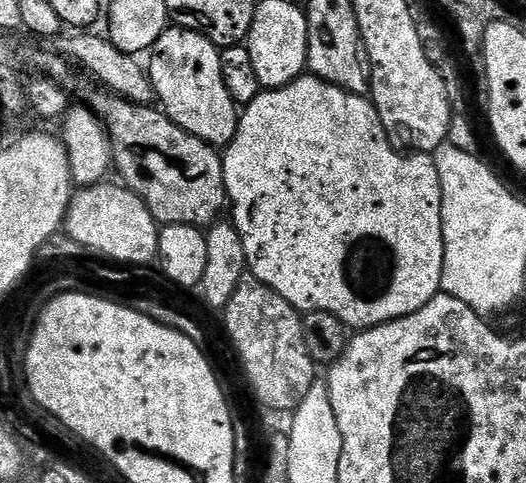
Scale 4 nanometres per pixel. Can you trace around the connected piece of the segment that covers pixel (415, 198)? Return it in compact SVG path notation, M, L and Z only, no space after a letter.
M302 75L289 85L261 92L240 110L235 139L224 146L225 196L228 208L233 208L231 220L243 239L243 251L248 272L274 289L298 311L323 311L335 315L353 331L373 329L388 321L419 311L441 292L443 275L443 215L441 214L441 184L432 156L427 153L398 151L389 142L387 131L377 109L368 96L349 93L312 75Z

